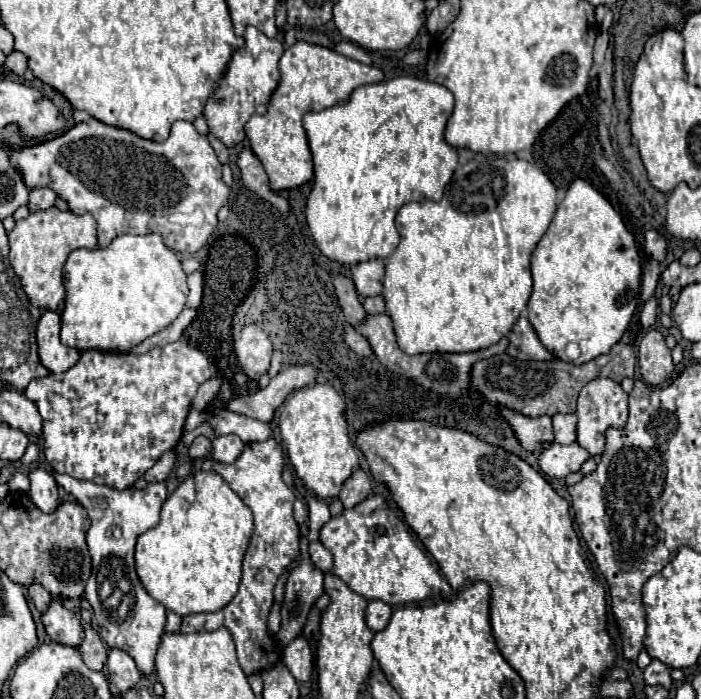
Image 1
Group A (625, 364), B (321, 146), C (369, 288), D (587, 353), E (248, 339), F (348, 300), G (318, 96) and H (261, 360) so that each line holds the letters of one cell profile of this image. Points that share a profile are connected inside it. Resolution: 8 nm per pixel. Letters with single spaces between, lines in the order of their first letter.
A
B
C
D
E H
F
G

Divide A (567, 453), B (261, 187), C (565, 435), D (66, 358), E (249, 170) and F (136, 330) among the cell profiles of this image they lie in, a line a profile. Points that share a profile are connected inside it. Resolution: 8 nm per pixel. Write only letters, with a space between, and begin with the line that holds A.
A
B E
C
D
F

